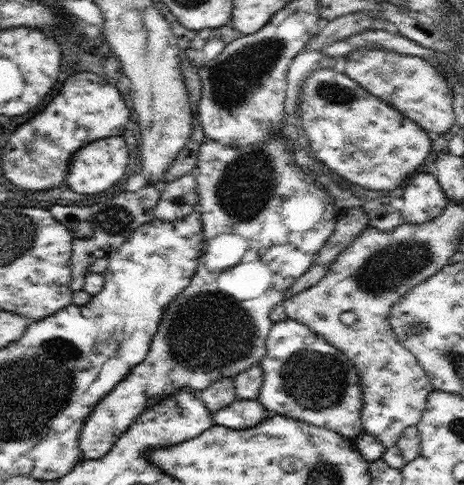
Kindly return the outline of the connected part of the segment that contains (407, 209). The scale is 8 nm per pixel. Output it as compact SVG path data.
M433 171L416 174L403 190L401 198L404 206L400 214L410 224L418 225L434 220L448 206L446 193L438 184Z

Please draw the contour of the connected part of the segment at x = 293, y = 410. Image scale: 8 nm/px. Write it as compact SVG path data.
M288 318L273 323L267 336L266 354L259 365L263 370L263 381L257 401L261 402L271 415L281 414L295 418L294 420L307 422L312 426L322 426L327 430L334 430L334 433L340 433L354 444L356 444L357 436L366 434L361 421L363 409L361 376L355 369L354 363L305 324Z

